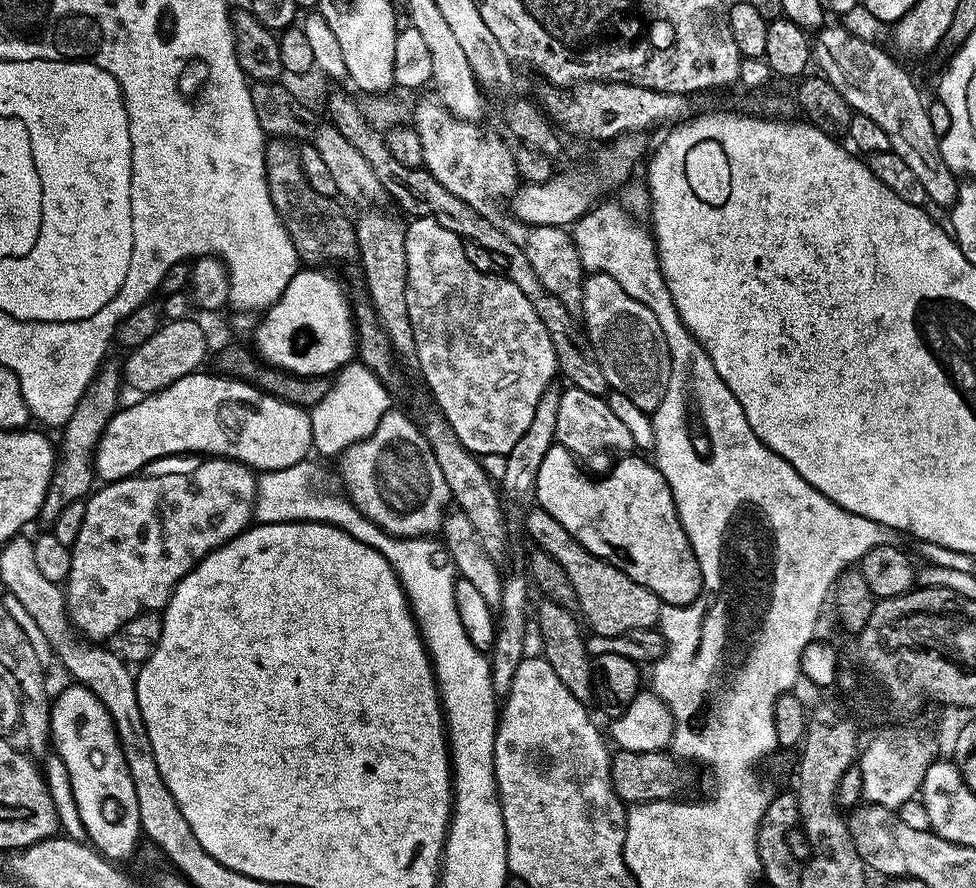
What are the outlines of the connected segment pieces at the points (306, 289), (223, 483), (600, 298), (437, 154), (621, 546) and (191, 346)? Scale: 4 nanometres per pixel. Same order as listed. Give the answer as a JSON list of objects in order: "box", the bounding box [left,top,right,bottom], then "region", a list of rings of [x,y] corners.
[{"box":[255,270,358,377],"region":[[[300,270],[290,282],[290,286],[280,296],[279,302],[263,313],[264,321],[260,320],[255,329],[255,351],[260,359],[265,360],[274,368],[281,368],[299,376],[331,377],[353,363],[358,352],[358,328],[354,323],[354,308],[348,305],[348,296],[344,288],[324,270]]]},{"box":[66,458,257,642],"region":[[[208,458],[205,464],[197,470],[193,476],[152,476],[147,480],[147,475],[137,474],[129,476],[127,480],[117,480],[103,485],[104,489],[93,491],[86,501],[86,518],[82,522],[82,530],[78,534],[76,543],[71,545],[72,569],[68,572],[68,584],[66,583],[66,595],[68,597],[68,617],[76,632],[88,642],[111,641],[126,626],[126,622],[134,622],[143,612],[163,613],[172,601],[177,586],[190,575],[197,566],[206,559],[211,552],[217,552],[222,546],[226,546],[234,538],[238,538],[243,532],[253,527],[253,512],[256,504],[257,473],[243,464],[241,461]]]},{"box":[583,272,672,414],"region":[[[597,272],[584,281],[583,316],[588,340],[608,381],[625,392],[638,410],[655,414],[670,386],[672,355],[654,310],[642,306],[638,298],[630,298],[614,278]]]},{"box":[414,99,522,213],"region":[[[439,99],[424,100],[416,108],[414,127],[422,138],[424,168],[455,198],[487,213],[491,200],[508,196],[522,184],[518,160],[496,136],[483,136],[475,123],[459,120],[448,112]]]},{"box":[534,446,704,608],"region":[[[554,446],[546,454],[546,462],[542,462],[542,470],[536,475],[536,487],[534,497],[536,504],[546,510],[590,554],[598,558],[608,560],[618,570],[622,570],[627,576],[646,586],[656,596],[659,596],[665,605],[674,608],[687,608],[699,598],[704,590],[704,575],[700,573],[700,567],[696,561],[696,555],[688,536],[684,533],[684,527],[680,521],[680,515],[676,509],[676,500],[672,497],[670,486],[659,468],[648,464],[644,460],[632,460],[624,458],[611,469],[612,484],[607,484],[604,478],[593,478],[587,471],[580,469],[581,462],[569,448]]]},{"box":[126,318,208,394],"region":[[[176,318],[165,323],[160,333],[146,346],[135,349],[128,360],[128,372],[126,368],[126,380],[133,384],[140,394],[155,394],[165,390],[184,379],[192,373],[199,373],[205,366],[204,359],[208,356],[208,336],[200,324],[195,324],[188,318]]]}]

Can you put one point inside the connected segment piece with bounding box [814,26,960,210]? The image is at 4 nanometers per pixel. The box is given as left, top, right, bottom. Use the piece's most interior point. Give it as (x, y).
(875, 86)

